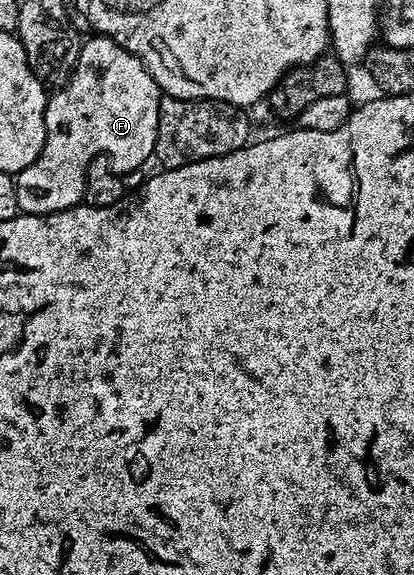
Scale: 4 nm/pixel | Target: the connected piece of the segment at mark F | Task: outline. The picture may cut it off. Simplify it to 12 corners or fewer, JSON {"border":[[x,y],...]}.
{"border":[[106,35],[81,45],[45,105],[45,144],[16,172],[19,212],[85,197],[97,155],[129,177],[163,92]]}

